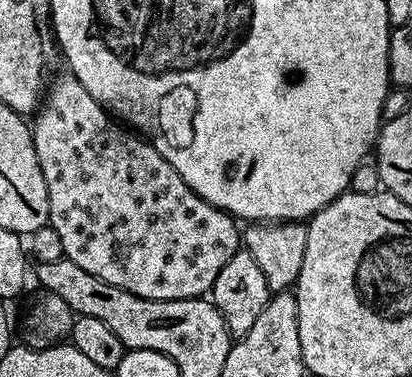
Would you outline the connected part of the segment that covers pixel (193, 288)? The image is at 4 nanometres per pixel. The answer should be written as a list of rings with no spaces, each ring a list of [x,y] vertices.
[[[63,74],[58,76],[57,79],[55,76],[51,80],[30,126],[34,149],[38,153],[38,165],[42,169],[42,177],[46,177],[46,197],[50,197],[48,226],[54,228],[59,239],[62,240],[64,258],[74,261],[74,265],[86,269],[86,273],[106,281],[106,285],[114,285],[118,289],[129,291],[138,297],[146,297],[147,299],[199,299],[207,296],[214,285],[214,277],[218,277],[222,265],[226,265],[226,261],[230,261],[230,257],[234,257],[234,253],[241,250],[242,231],[237,220],[227,211],[218,209],[207,203],[202,197],[198,197],[198,193],[194,193],[194,189],[190,189],[190,185],[186,185],[186,181],[182,181],[182,177],[178,177],[174,165],[170,165],[170,161],[166,161],[166,157],[162,157],[162,153],[158,153],[158,149],[152,146],[148,139],[141,137],[135,130],[121,125],[109,112],[105,111],[101,103],[94,101],[94,97],[90,97],[90,93],[86,93],[86,85],[82,85],[82,81],[78,81],[76,75]]]

